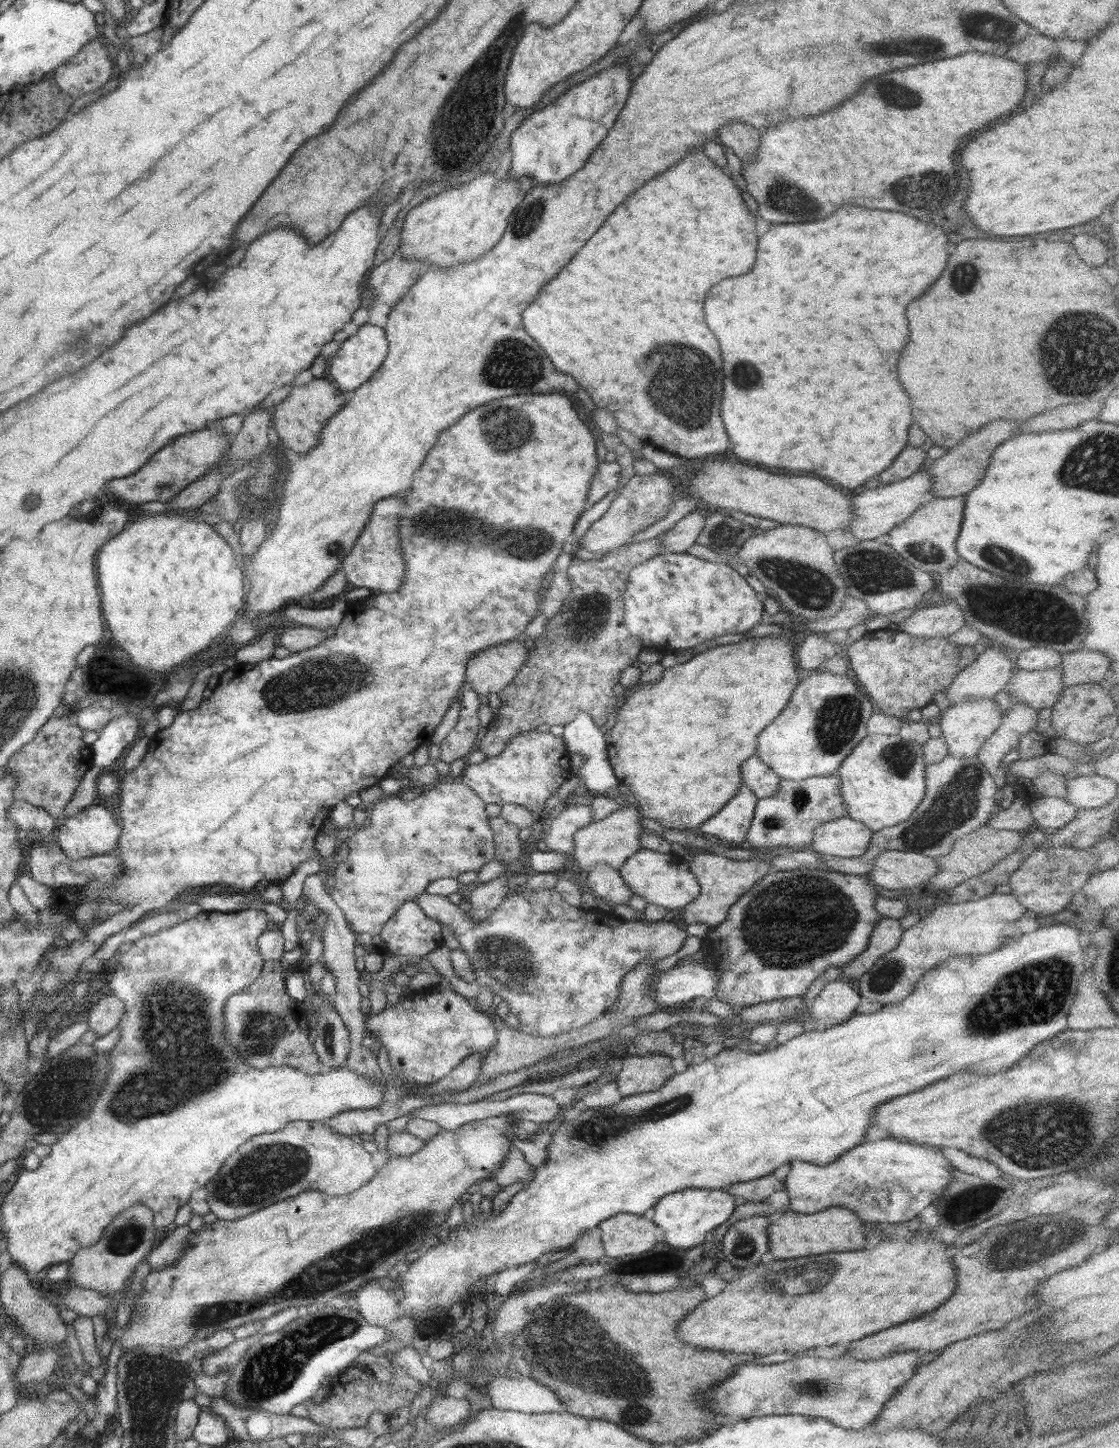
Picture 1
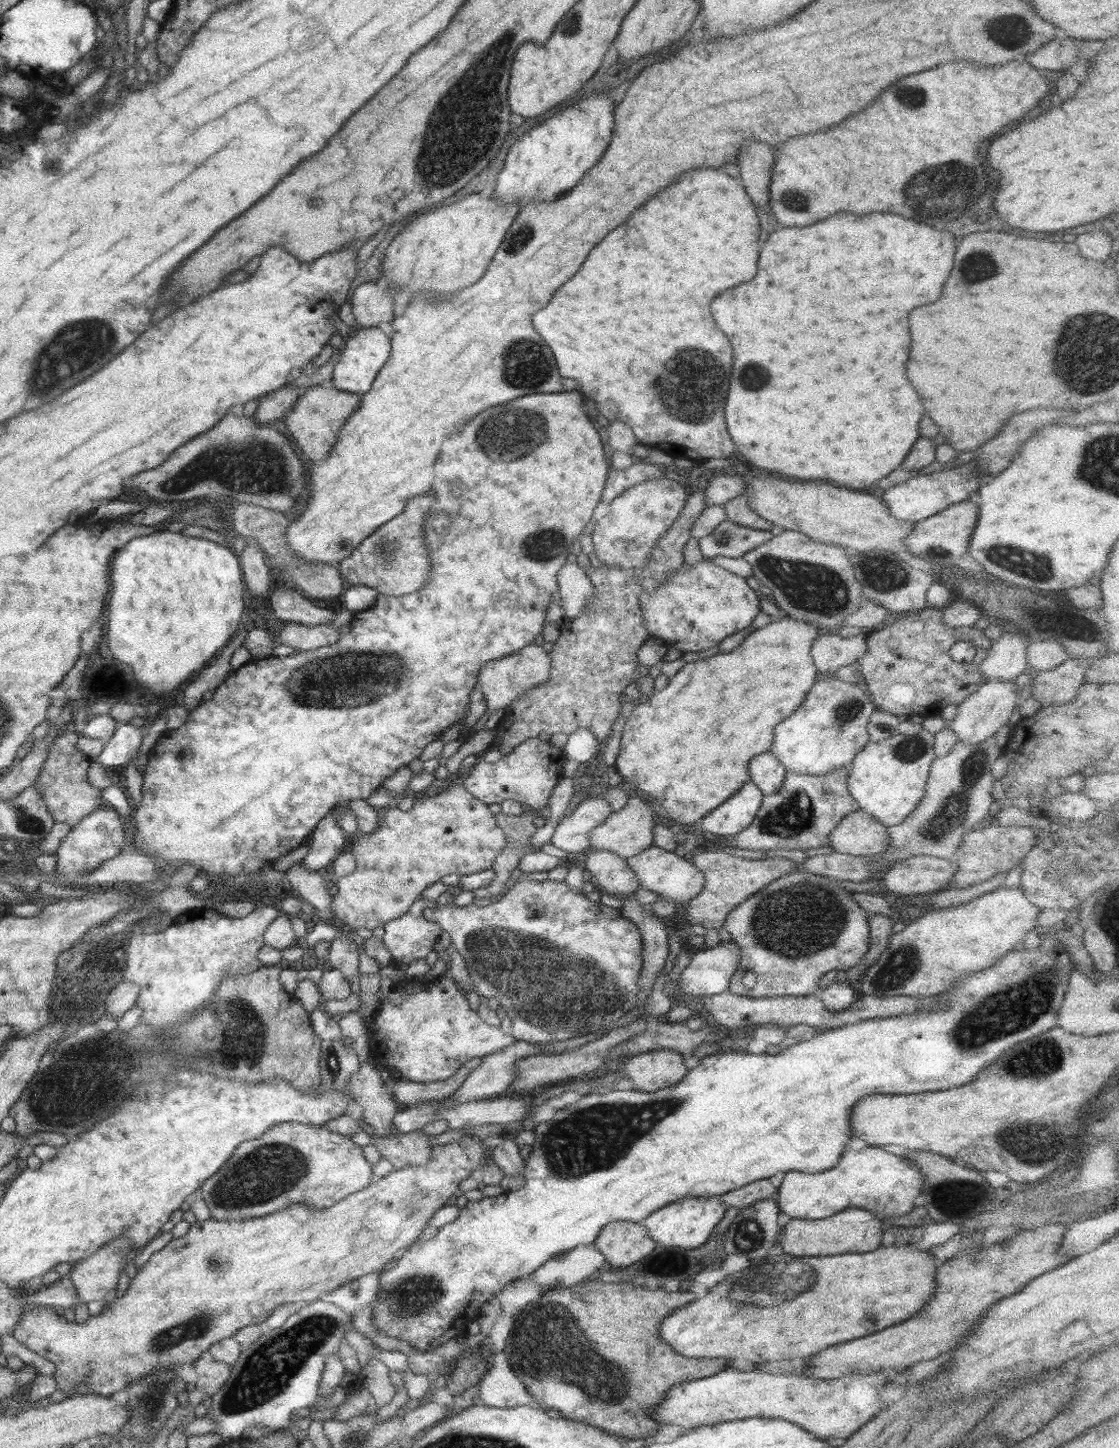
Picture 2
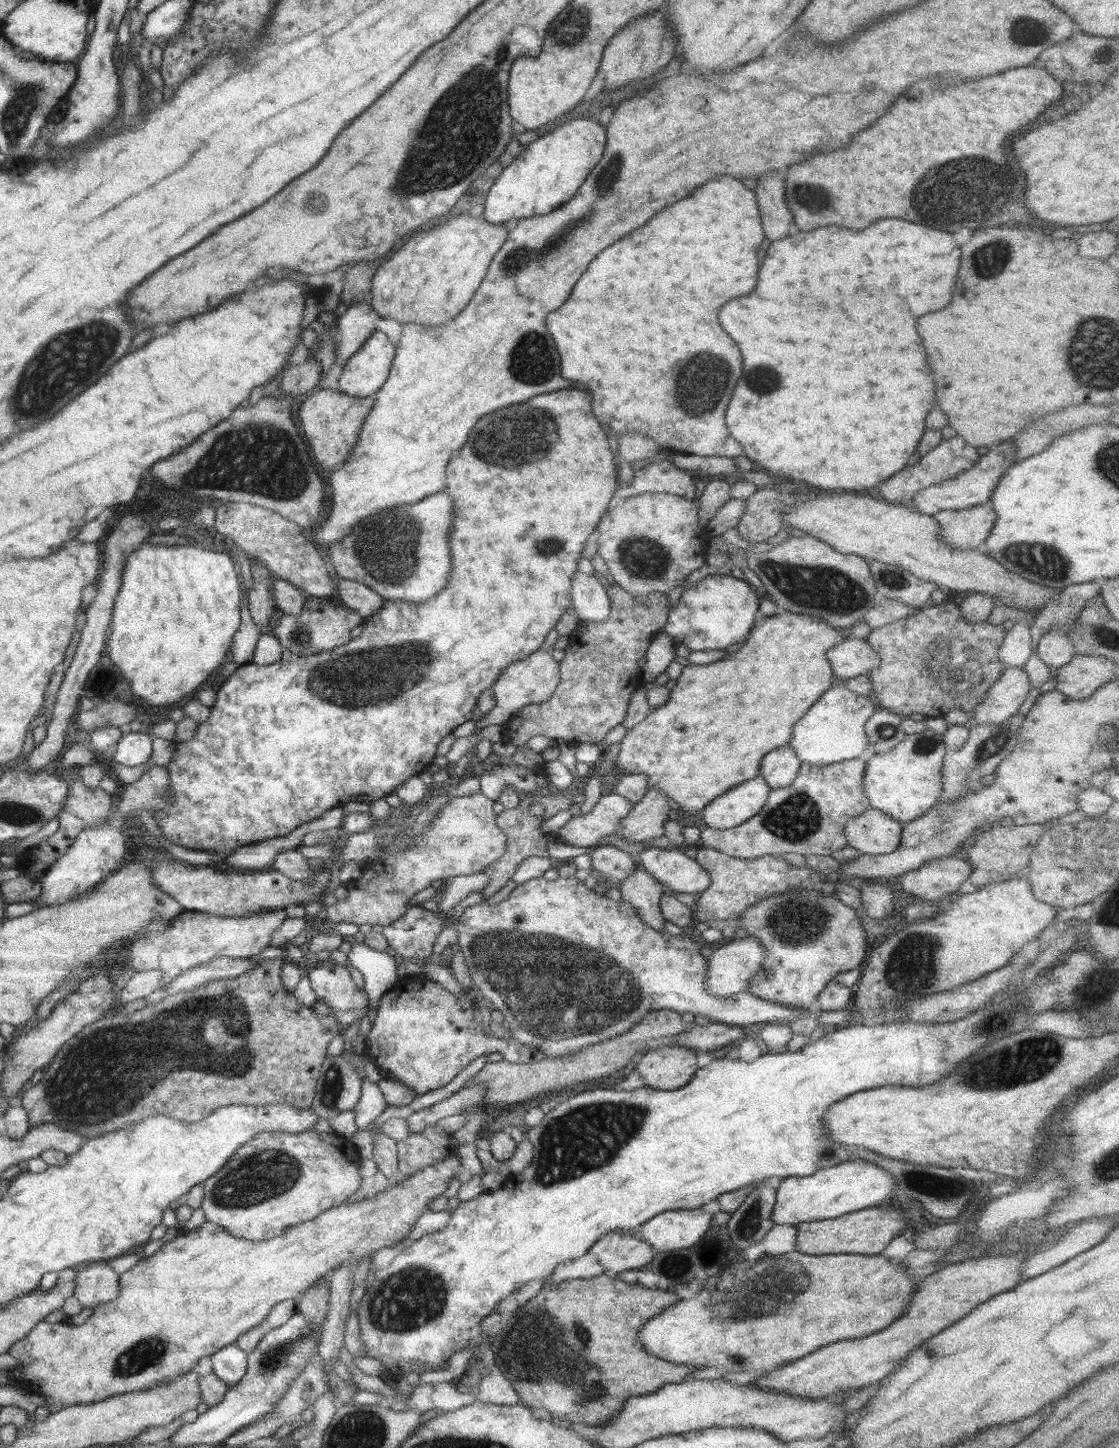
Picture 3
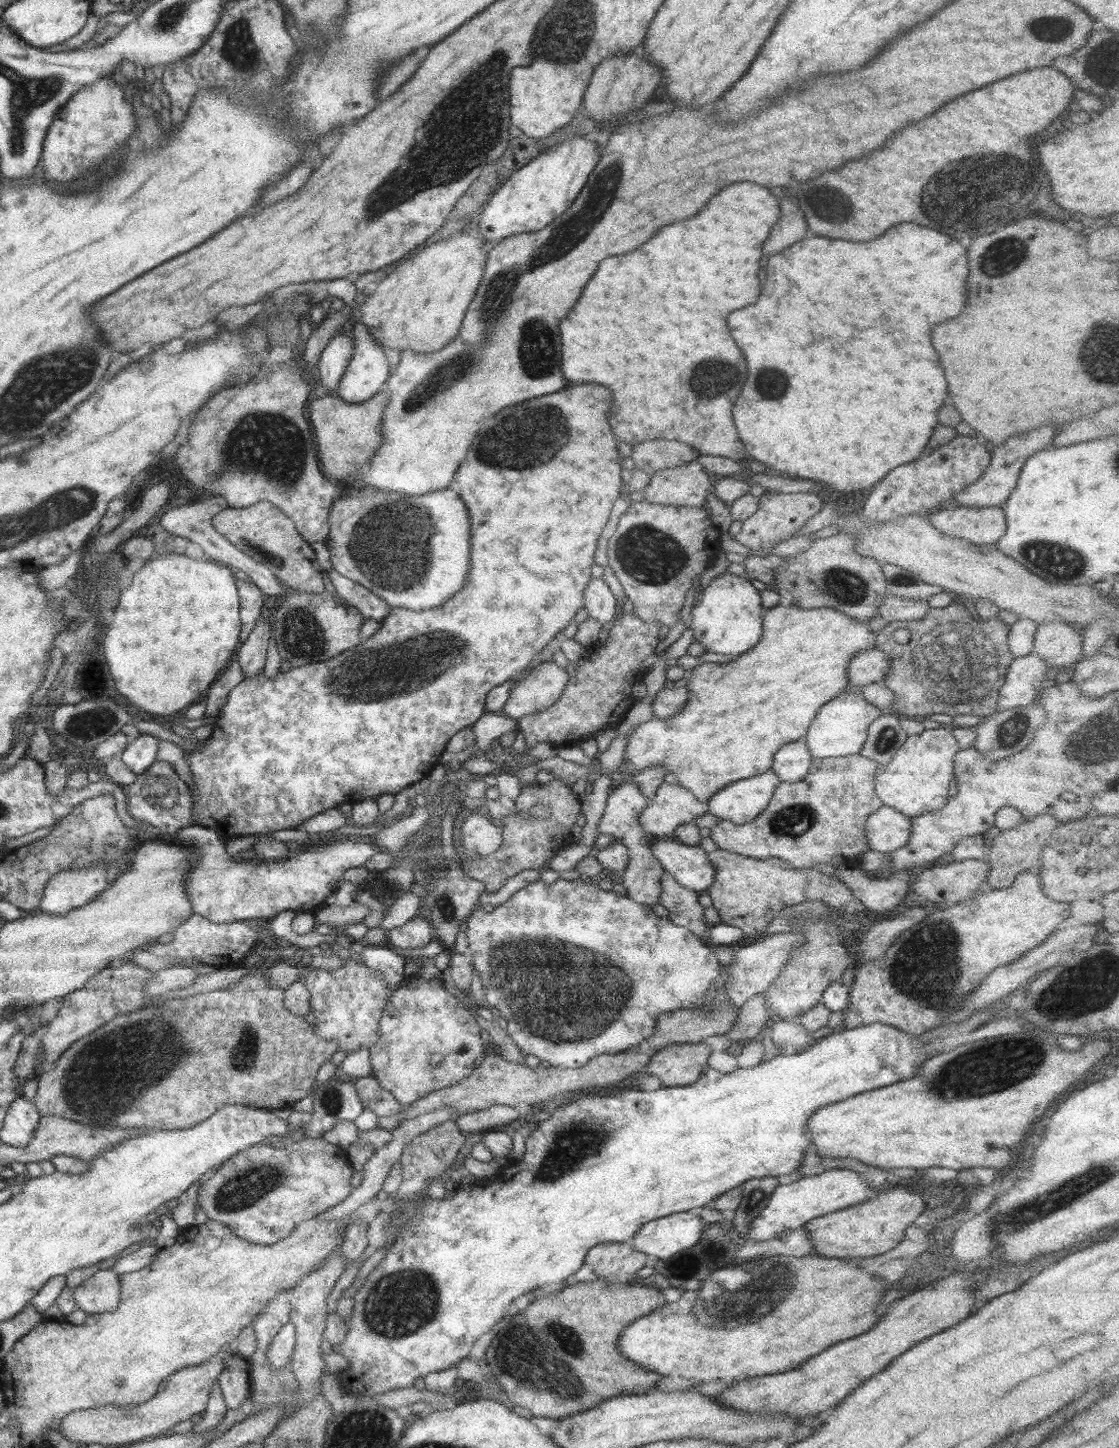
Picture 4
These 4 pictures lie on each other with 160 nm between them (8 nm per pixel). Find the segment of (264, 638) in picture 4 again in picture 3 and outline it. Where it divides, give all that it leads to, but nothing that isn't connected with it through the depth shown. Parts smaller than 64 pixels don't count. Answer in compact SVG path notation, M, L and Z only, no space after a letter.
M250 558L252 571L252 587L246 592L249 613L256 626L261 630L261 635L266 633L268 618L276 610L275 598L272 596L272 582L274 576L254 558Z

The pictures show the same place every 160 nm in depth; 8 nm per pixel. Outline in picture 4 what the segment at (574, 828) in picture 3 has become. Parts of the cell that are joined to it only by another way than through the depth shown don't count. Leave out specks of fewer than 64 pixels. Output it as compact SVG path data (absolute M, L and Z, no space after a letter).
M626 777L625 781L618 785L606 800L604 815L598 823L598 834L610 834L618 843L628 847L629 862L623 878L623 886L627 890L627 897L640 904L652 906L660 900L662 890L660 877L665 870L650 852L653 839L638 824L638 817L646 809L646 805L648 805L648 800L640 794L636 783Z

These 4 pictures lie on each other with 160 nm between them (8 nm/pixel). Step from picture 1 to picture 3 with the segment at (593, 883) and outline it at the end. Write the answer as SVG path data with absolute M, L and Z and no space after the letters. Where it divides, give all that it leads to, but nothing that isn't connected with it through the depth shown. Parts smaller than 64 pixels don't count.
M606 843L596 846L589 854L593 870L600 872L602 880L610 885L630 878L636 872L634 855L627 854Z

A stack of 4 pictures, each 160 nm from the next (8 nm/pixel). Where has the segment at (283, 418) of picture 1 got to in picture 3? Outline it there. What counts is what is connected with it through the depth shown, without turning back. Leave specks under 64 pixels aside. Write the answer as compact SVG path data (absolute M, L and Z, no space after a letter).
M319 389L314 395L306 398L298 410L298 418L304 427L312 458L316 458L318 464L326 466L326 470L339 468L340 464L343 464L358 443L360 429L372 410L376 397L374 394L358 398L338 390Z

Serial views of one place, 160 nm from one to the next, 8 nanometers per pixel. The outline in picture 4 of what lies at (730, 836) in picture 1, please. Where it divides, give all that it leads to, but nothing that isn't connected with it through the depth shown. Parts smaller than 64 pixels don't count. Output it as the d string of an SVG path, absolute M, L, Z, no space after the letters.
M772 769L767 770L764 774L754 775L752 778L731 782L708 800L708 812L714 814L718 821L728 820L732 824L745 826L752 823L768 807L774 790L780 783L781 780Z

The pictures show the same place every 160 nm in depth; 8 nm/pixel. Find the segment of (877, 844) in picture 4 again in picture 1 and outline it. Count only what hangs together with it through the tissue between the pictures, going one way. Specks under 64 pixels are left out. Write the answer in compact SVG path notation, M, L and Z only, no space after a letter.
M841 817L816 827L810 847L821 856L856 858L866 853L872 836L870 828L862 822Z

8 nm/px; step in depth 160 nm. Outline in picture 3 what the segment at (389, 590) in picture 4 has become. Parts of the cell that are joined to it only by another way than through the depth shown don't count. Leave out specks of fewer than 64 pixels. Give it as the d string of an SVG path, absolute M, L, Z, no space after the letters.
M438 492L438 494L432 494L430 498L424 498L414 502L414 506L410 504L404 504L404 506L392 507L391 509L381 510L378 514L371 514L357 522L351 530L350 536L346 536L335 543L332 543L327 551L328 556L331 556L332 566L336 570L336 574L341 579L355 579L355 582L360 582L365 586L368 586L371 590L376 591L383 599L400 600L405 602L412 602L413 604L420 604L420 602L426 602L430 600L434 594L438 594L440 590L446 588L448 584L448 578L452 570L452 558L450 558L450 548L448 548L448 532L450 532L450 526L452 526L452 500L448 498L448 494L444 492Z

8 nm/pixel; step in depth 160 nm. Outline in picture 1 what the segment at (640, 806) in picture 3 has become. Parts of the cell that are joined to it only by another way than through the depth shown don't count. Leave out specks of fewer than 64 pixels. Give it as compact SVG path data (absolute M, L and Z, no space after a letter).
M625 802L619 810L612 812L600 821L593 821L590 825L574 833L574 850L570 854L571 867L584 873L590 872L592 866L604 864L620 871L626 860L641 849L640 834L644 832L641 826L642 815L630 802Z

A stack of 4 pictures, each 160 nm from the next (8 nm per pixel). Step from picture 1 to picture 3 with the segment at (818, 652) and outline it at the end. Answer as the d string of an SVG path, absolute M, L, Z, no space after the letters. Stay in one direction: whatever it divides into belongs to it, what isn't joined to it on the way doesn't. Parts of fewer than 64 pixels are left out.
M848 633L843 642L828 650L827 657L837 682L844 682L855 676L869 675L881 661L880 655L866 639L850 637Z

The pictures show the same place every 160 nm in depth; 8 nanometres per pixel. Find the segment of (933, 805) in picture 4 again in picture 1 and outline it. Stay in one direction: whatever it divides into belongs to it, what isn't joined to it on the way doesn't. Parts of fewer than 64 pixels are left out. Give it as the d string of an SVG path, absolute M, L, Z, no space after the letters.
M867 734L842 761L838 772L847 817L862 822L872 833L906 822L925 798L925 765L923 745L903 739L899 734Z

